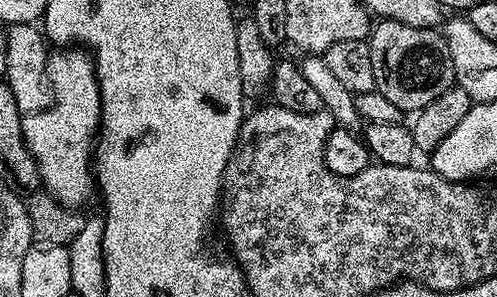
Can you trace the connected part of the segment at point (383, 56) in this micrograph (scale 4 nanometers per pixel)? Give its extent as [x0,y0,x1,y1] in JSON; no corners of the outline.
[369,19,455,113]

